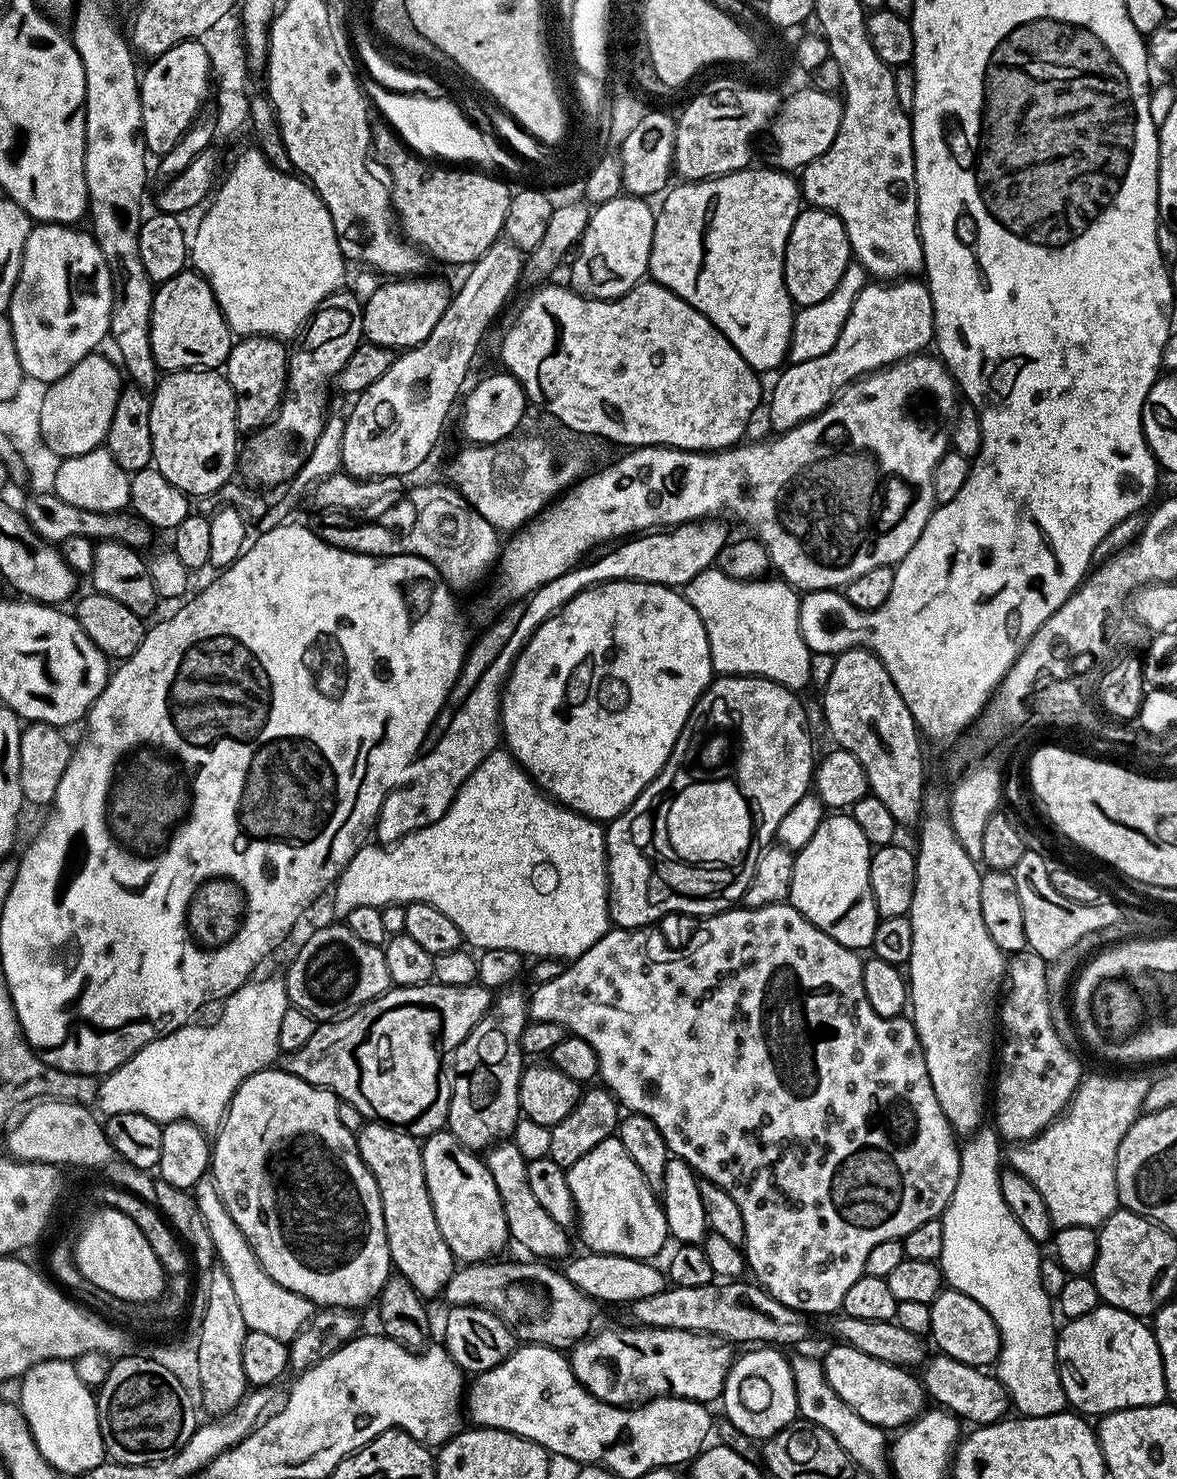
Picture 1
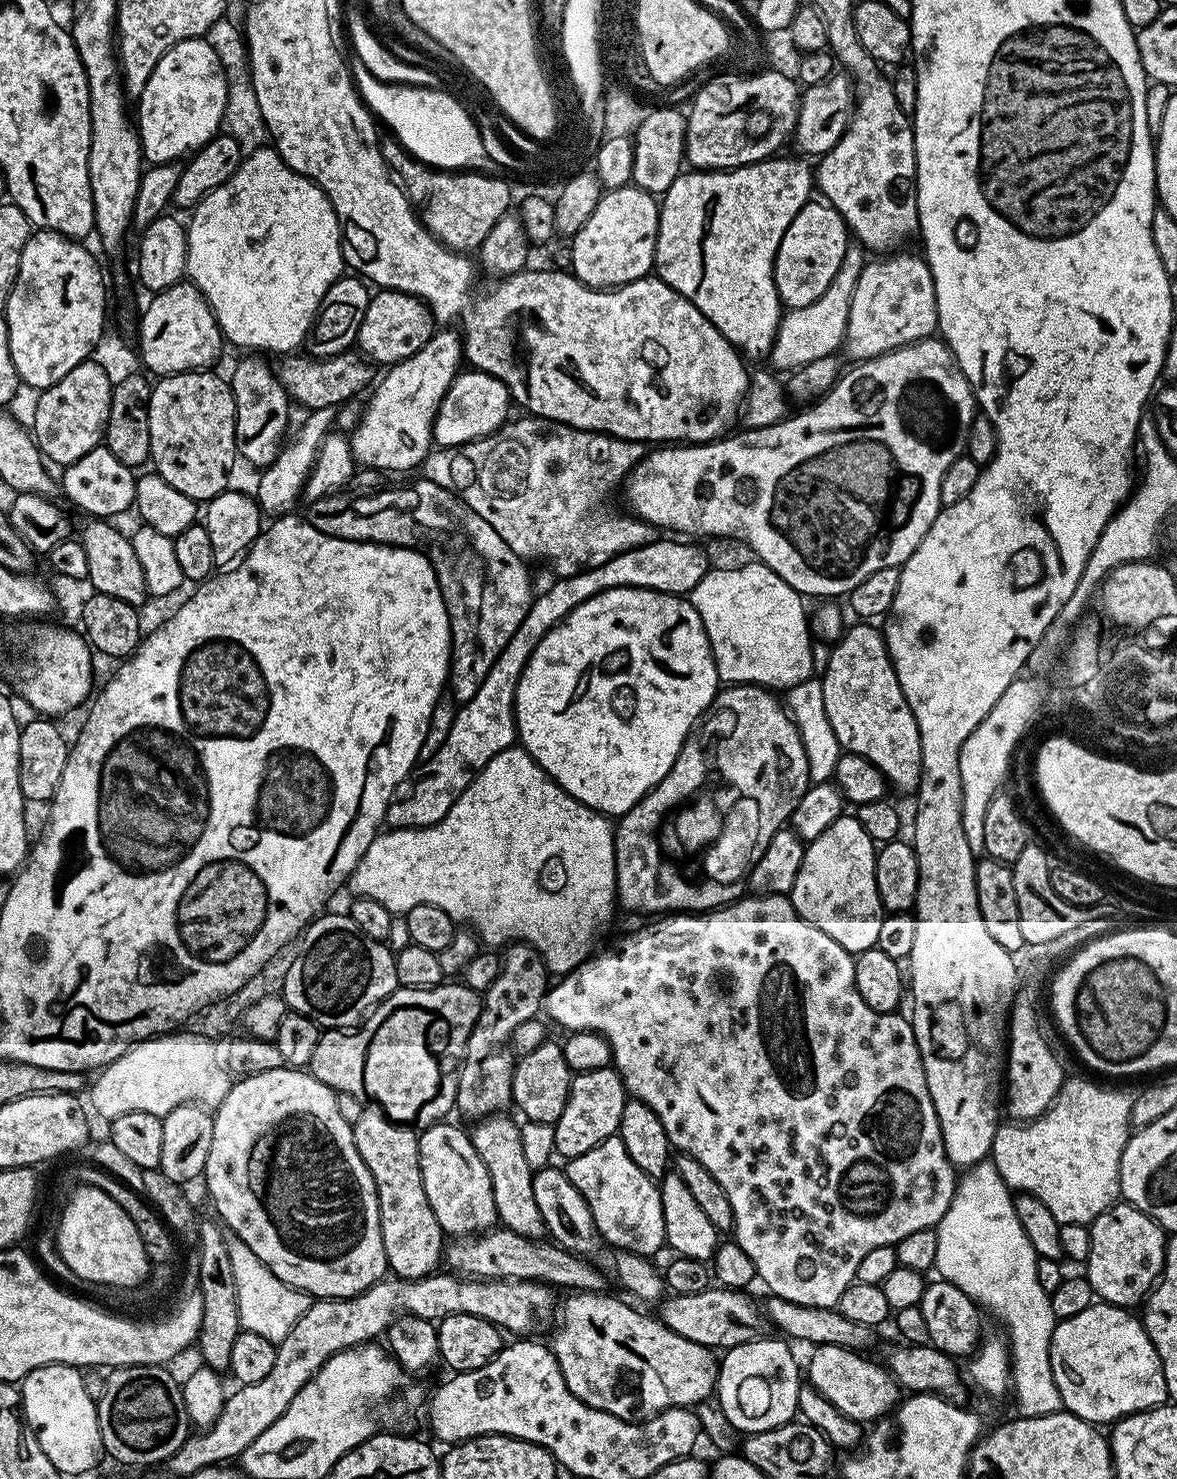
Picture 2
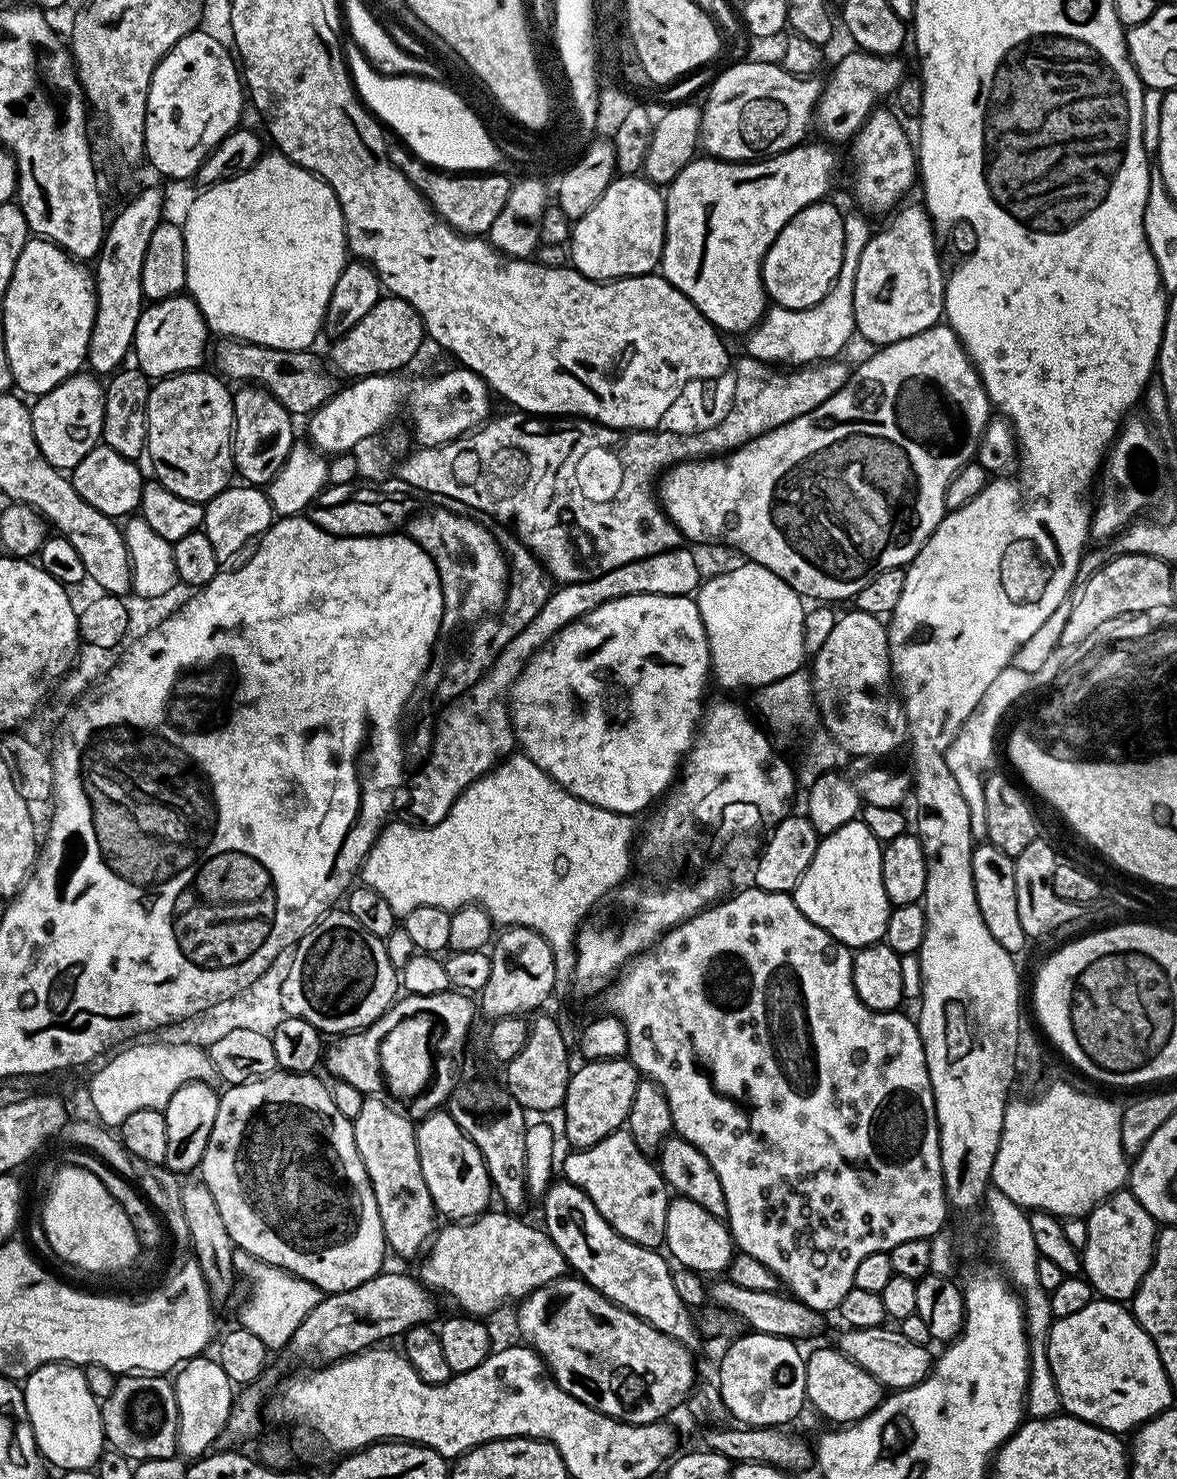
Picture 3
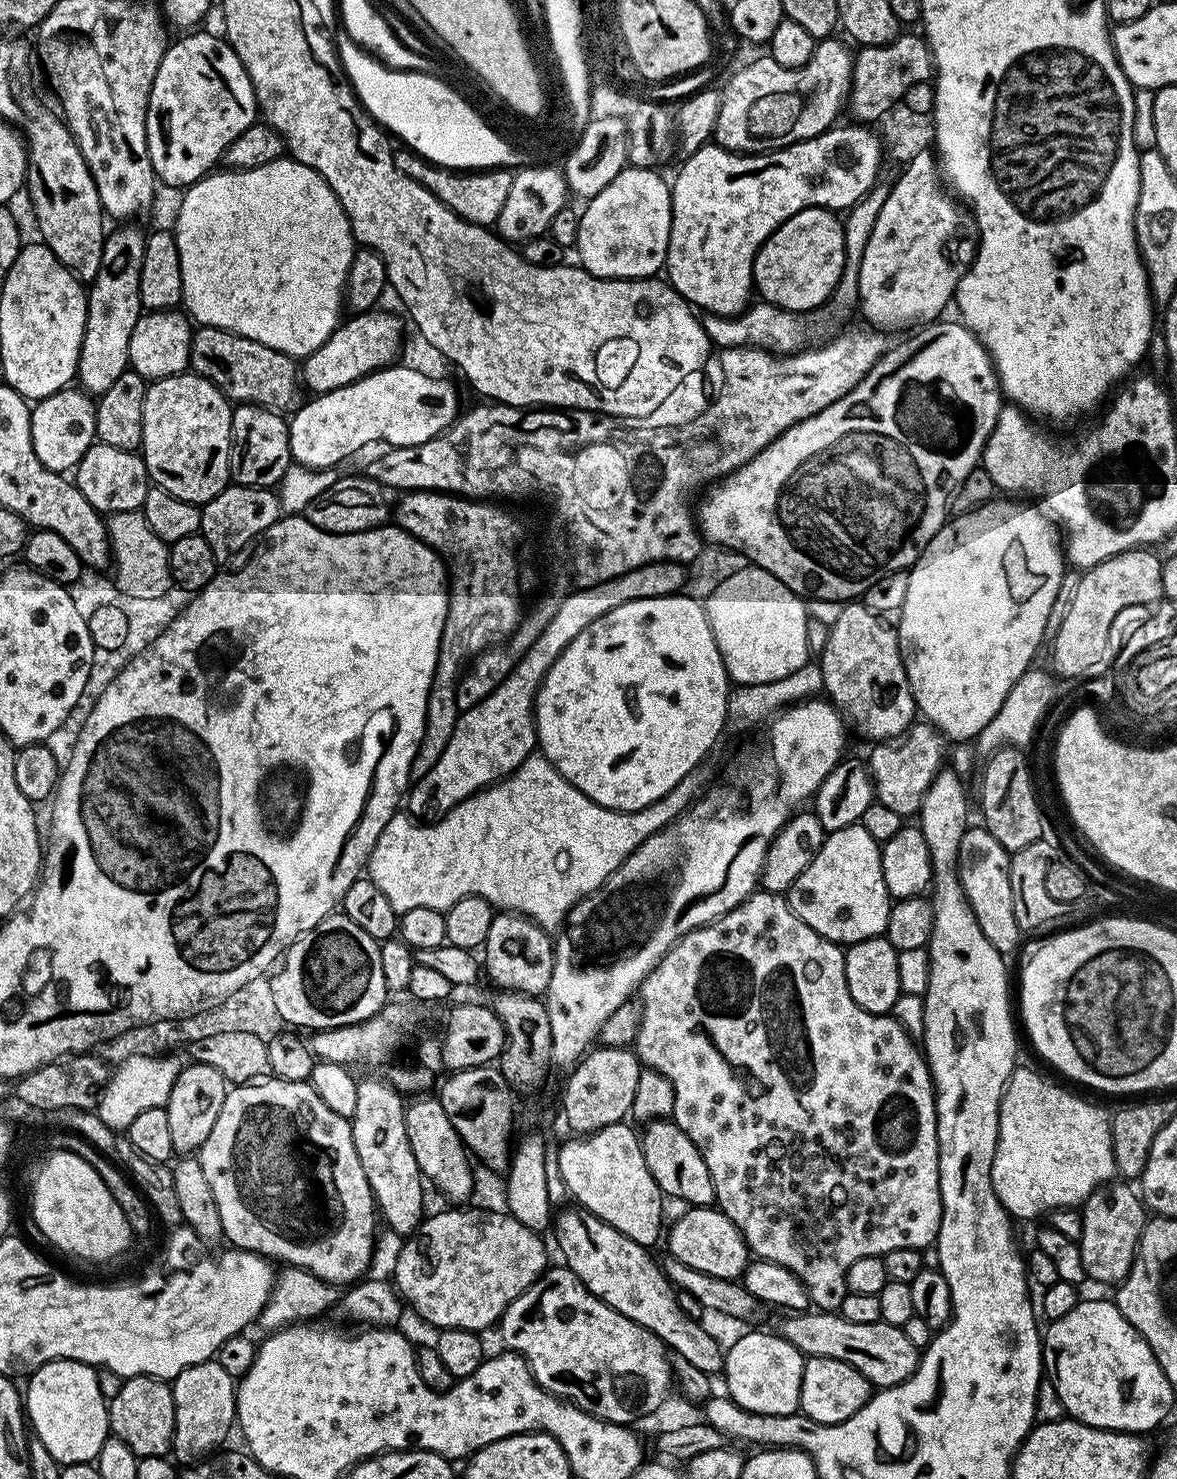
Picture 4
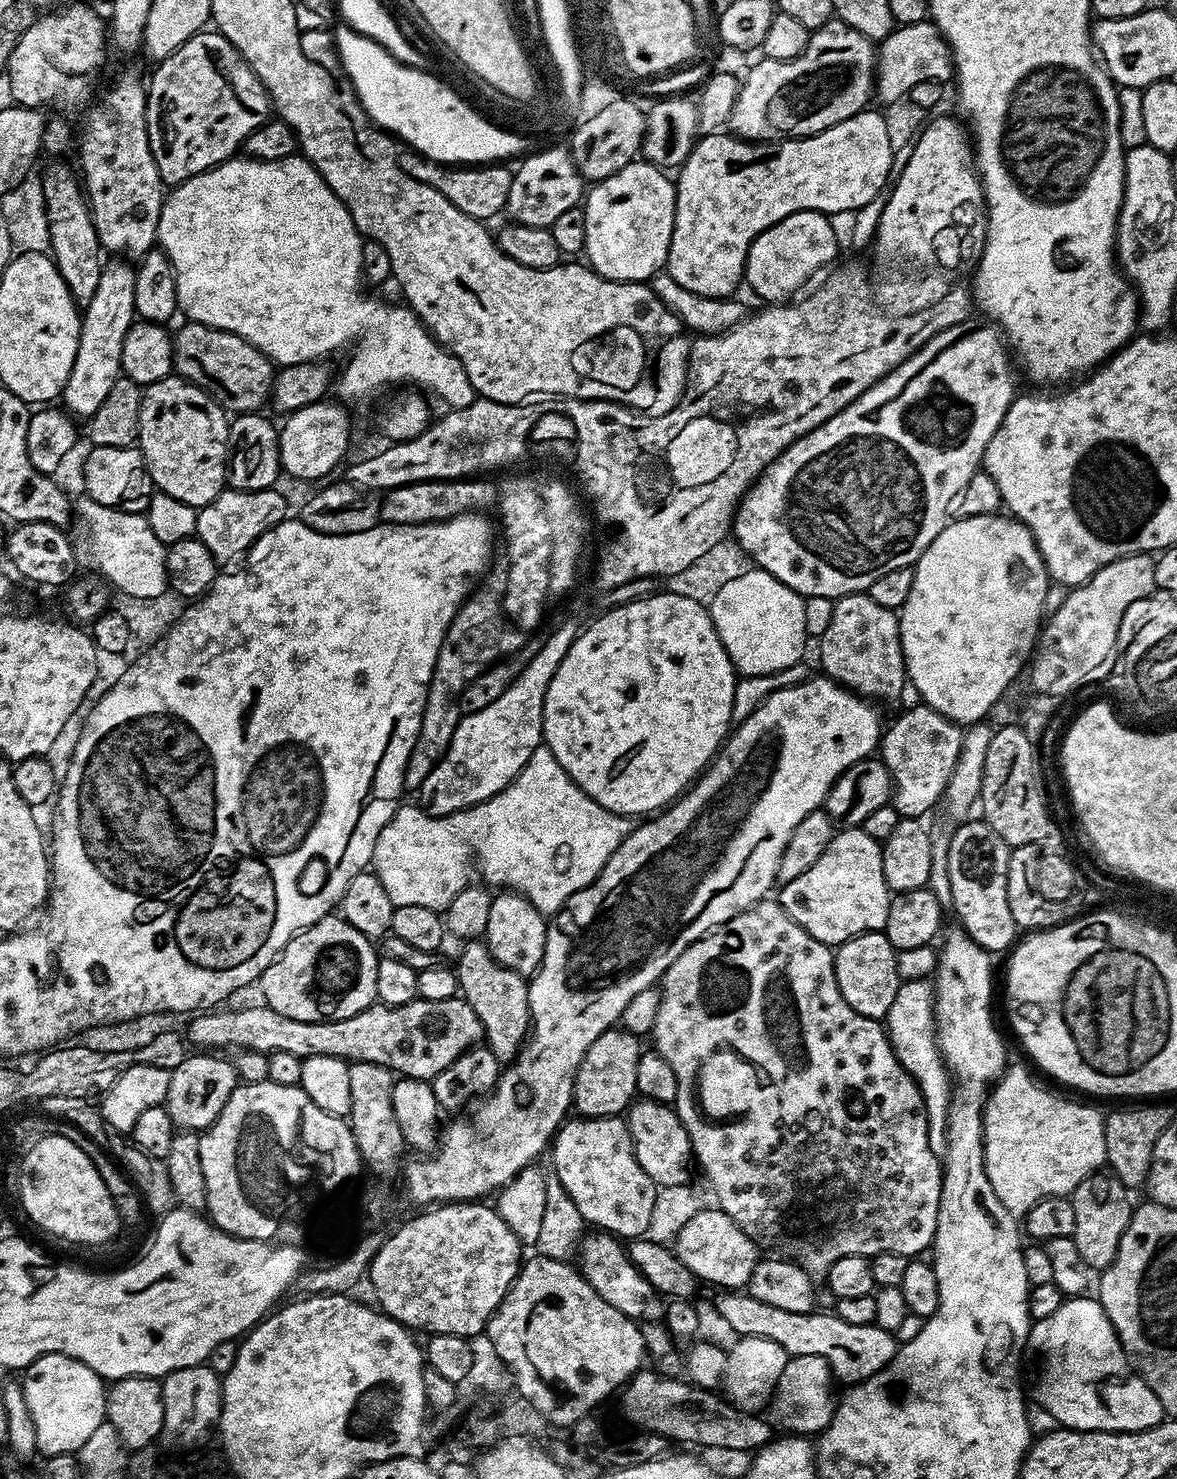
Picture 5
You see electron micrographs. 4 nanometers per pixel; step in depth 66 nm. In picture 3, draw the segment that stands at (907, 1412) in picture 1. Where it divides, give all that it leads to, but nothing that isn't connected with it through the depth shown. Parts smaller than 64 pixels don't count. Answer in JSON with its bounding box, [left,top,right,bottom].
[804,1347,886,1426]

